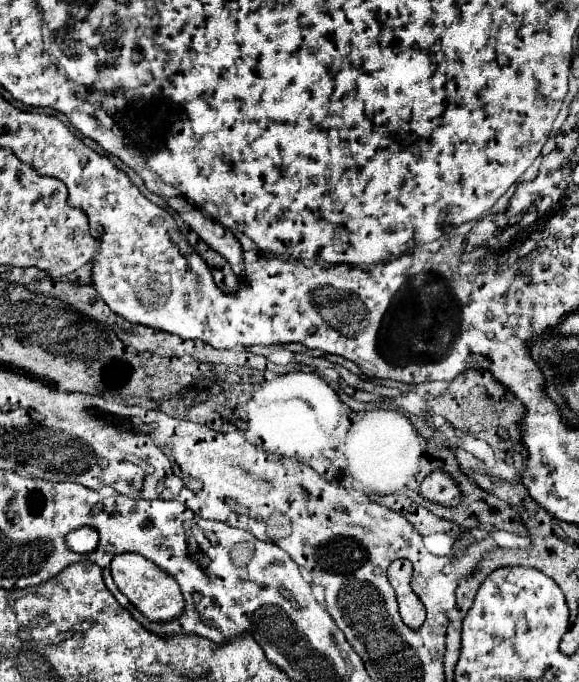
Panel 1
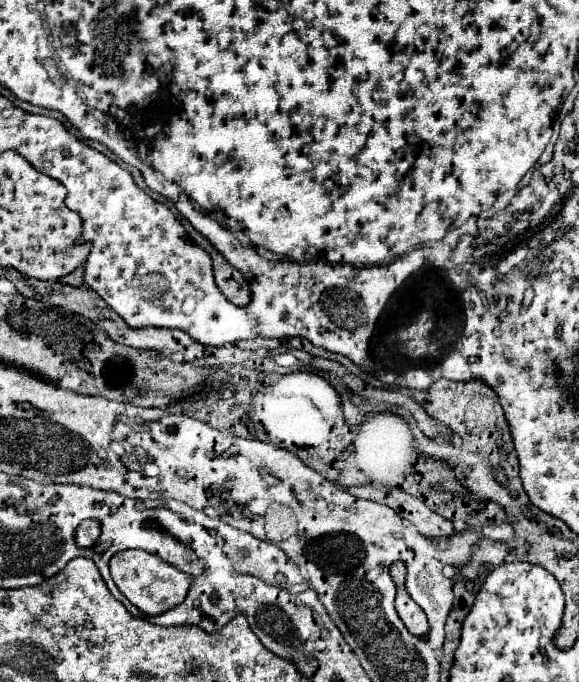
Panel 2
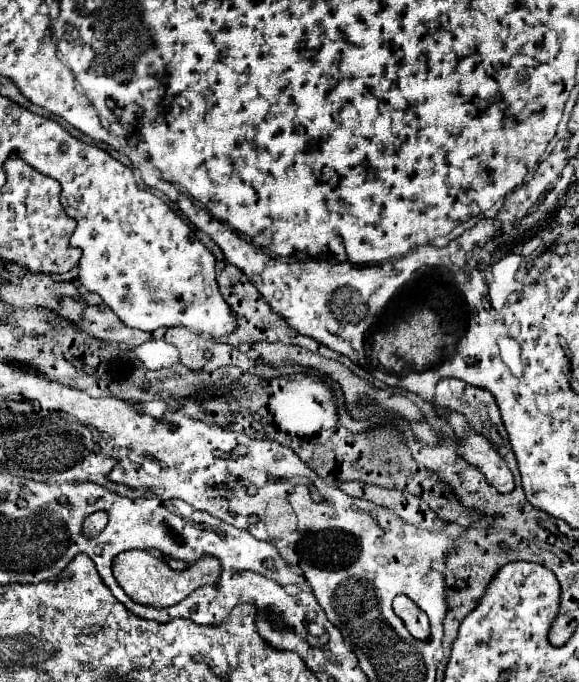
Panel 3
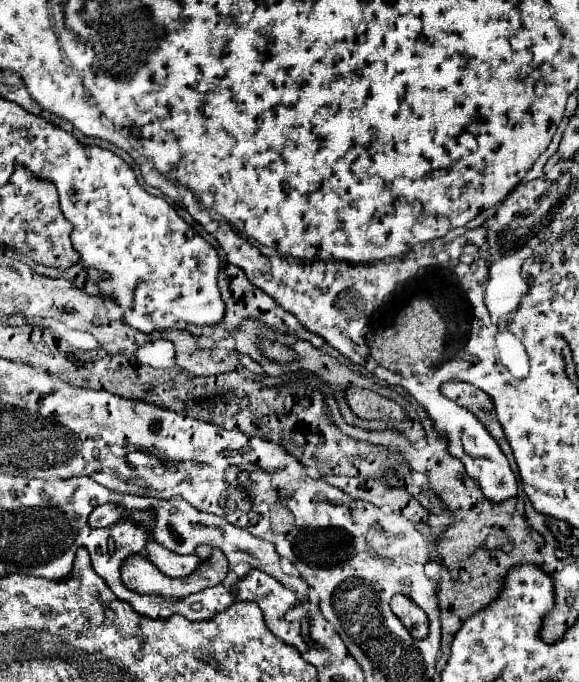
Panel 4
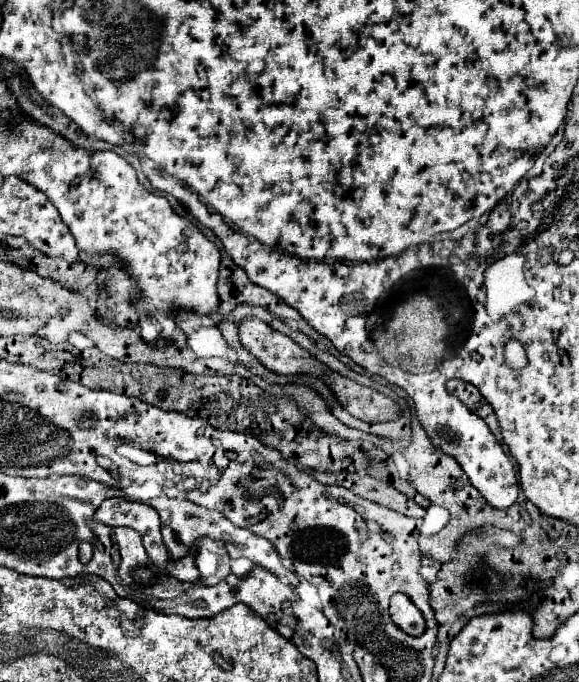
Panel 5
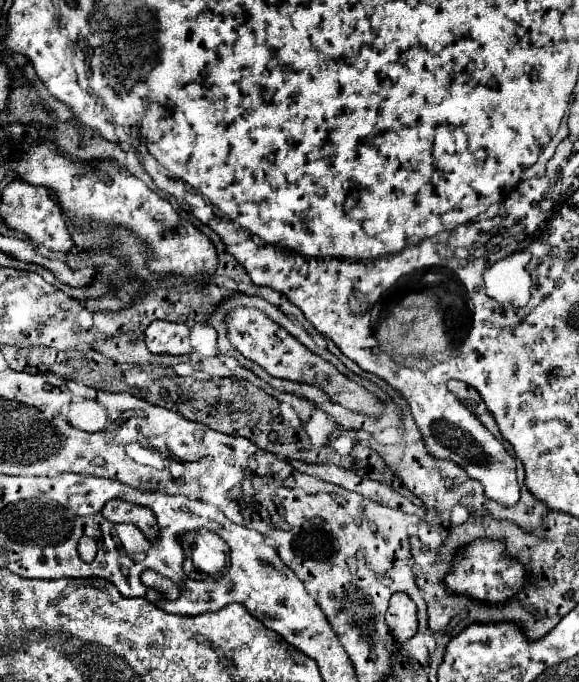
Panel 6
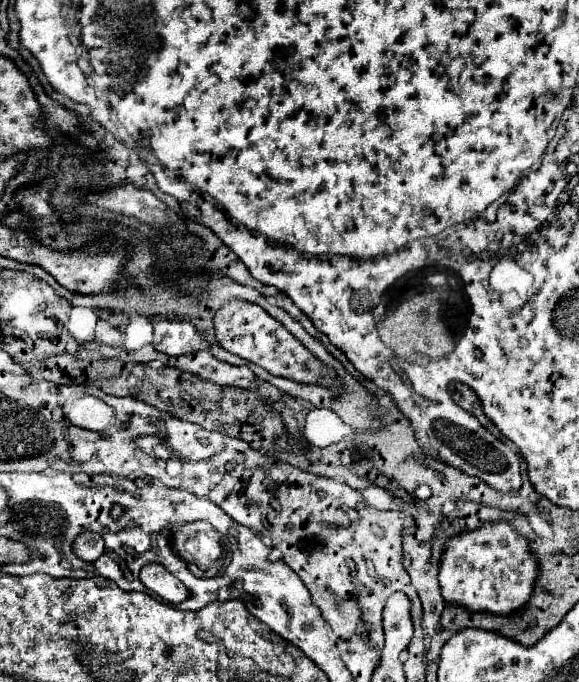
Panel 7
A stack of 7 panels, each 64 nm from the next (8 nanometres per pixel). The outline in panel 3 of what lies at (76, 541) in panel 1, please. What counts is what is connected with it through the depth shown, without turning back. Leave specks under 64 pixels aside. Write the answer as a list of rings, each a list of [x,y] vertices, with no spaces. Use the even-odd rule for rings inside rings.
[[[94,512],[88,516],[88,520],[84,520],[82,534],[86,534],[86,538],[94,538],[94,534],[100,534],[104,530],[106,522],[108,522],[106,512]]]

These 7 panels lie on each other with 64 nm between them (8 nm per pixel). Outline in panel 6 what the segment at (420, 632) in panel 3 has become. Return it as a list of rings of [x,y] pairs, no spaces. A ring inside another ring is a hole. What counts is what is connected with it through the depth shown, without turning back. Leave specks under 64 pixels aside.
[[[402,592],[392,594],[386,622],[390,624],[390,632],[394,634],[394,638],[400,644],[418,632],[418,618],[416,616],[418,616],[416,606],[406,594],[402,594]]]

